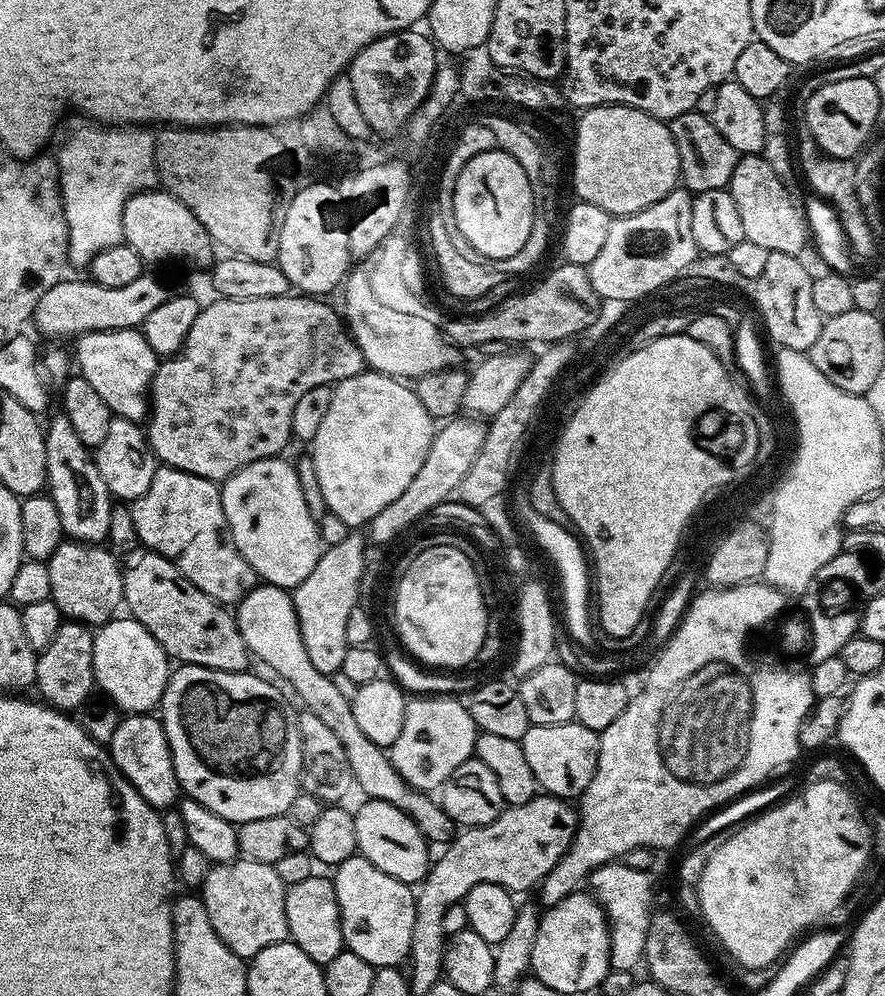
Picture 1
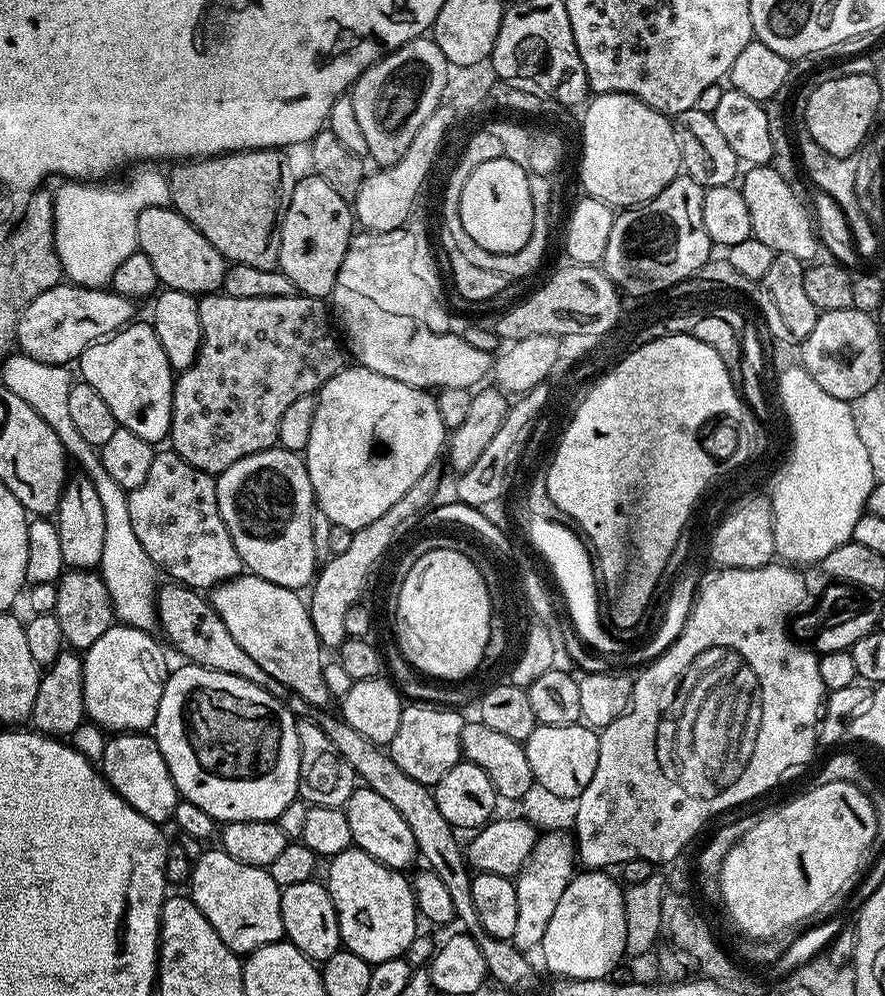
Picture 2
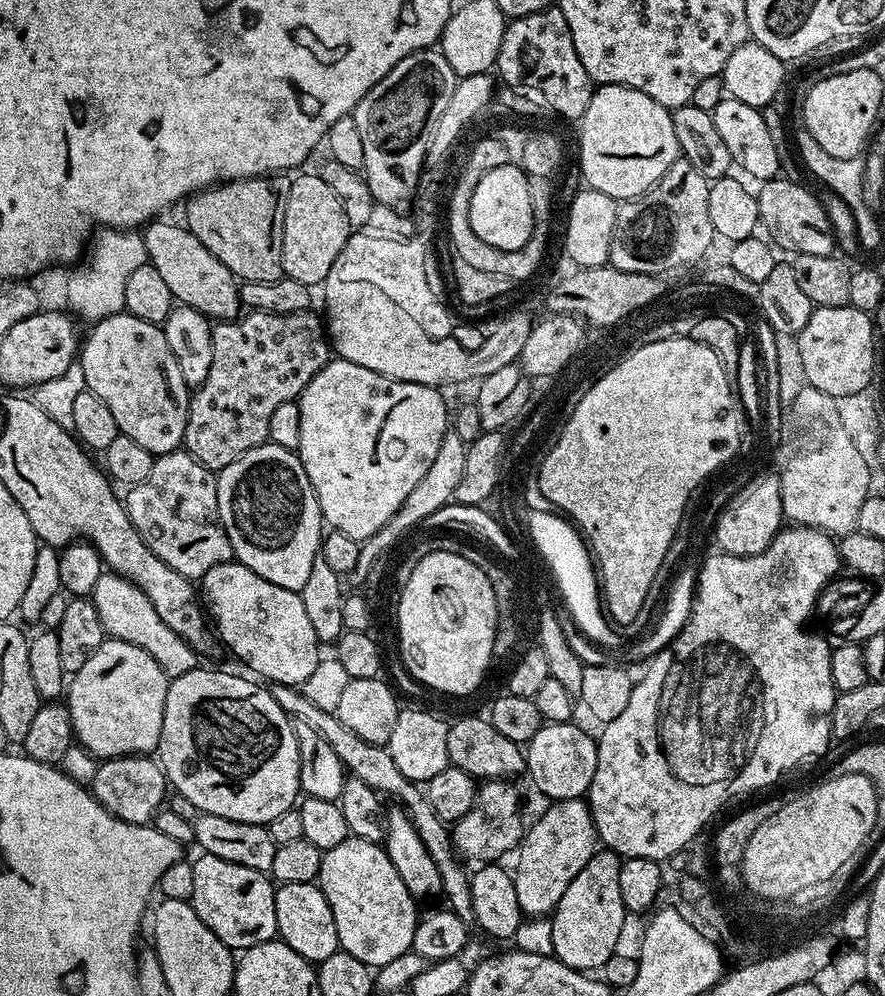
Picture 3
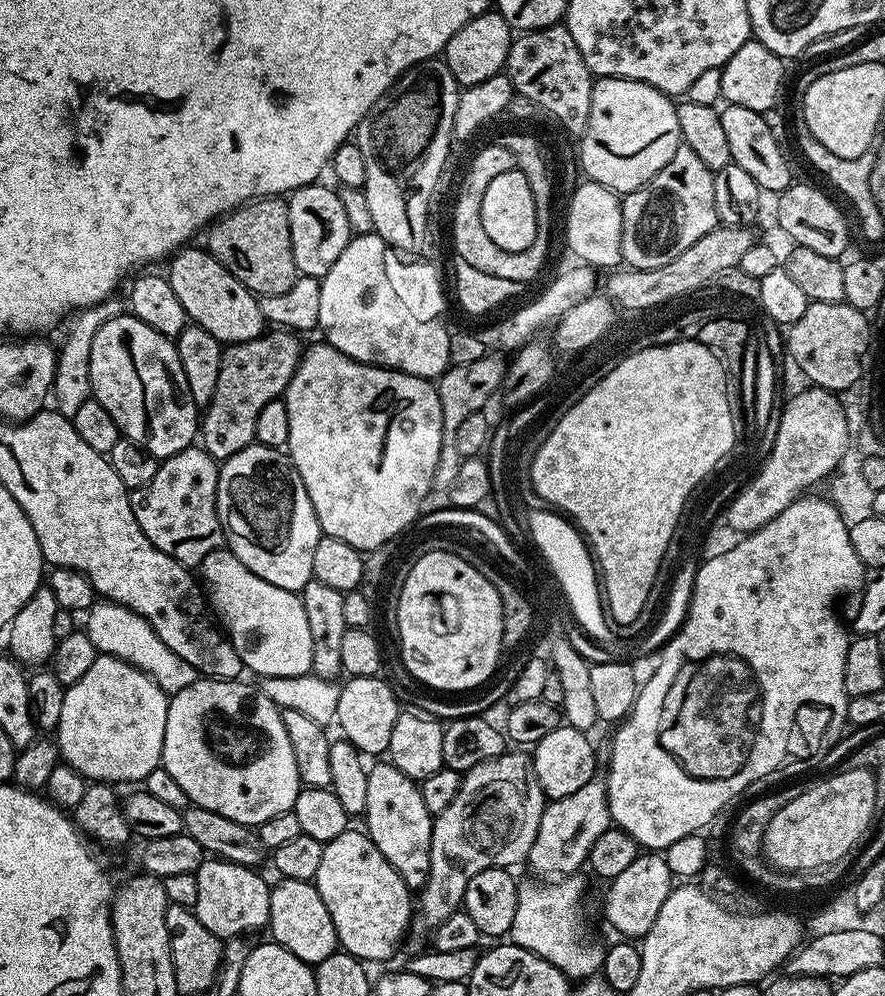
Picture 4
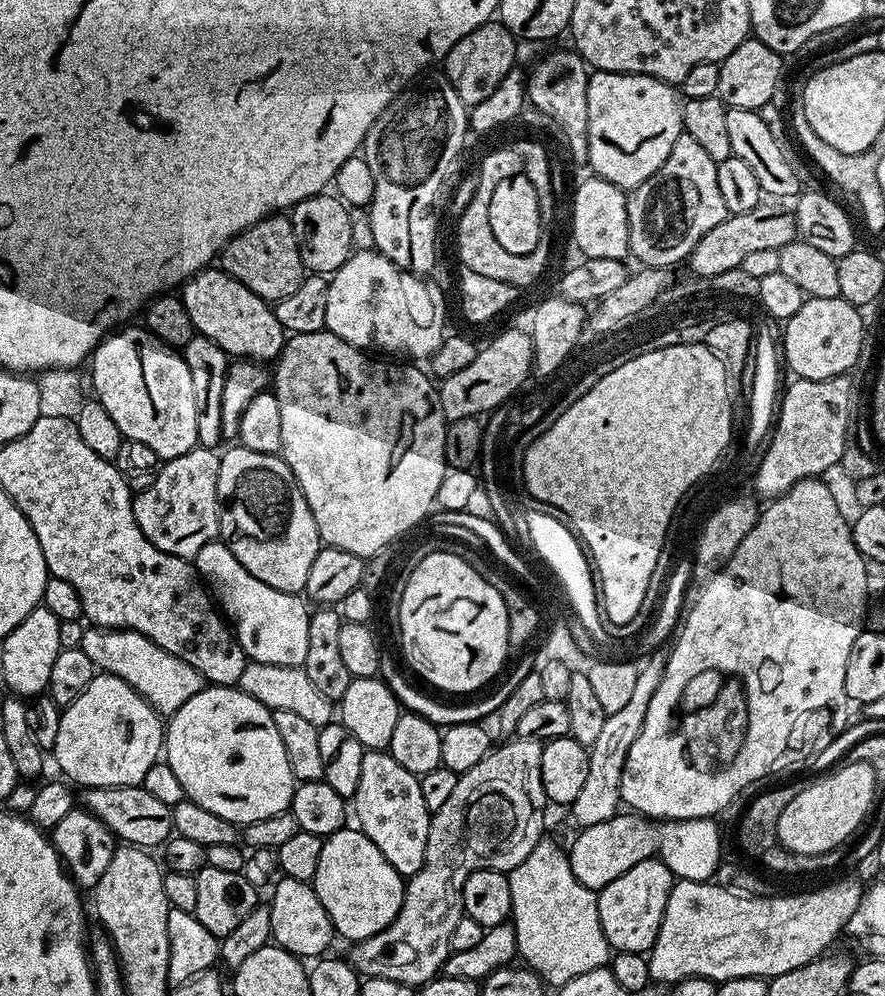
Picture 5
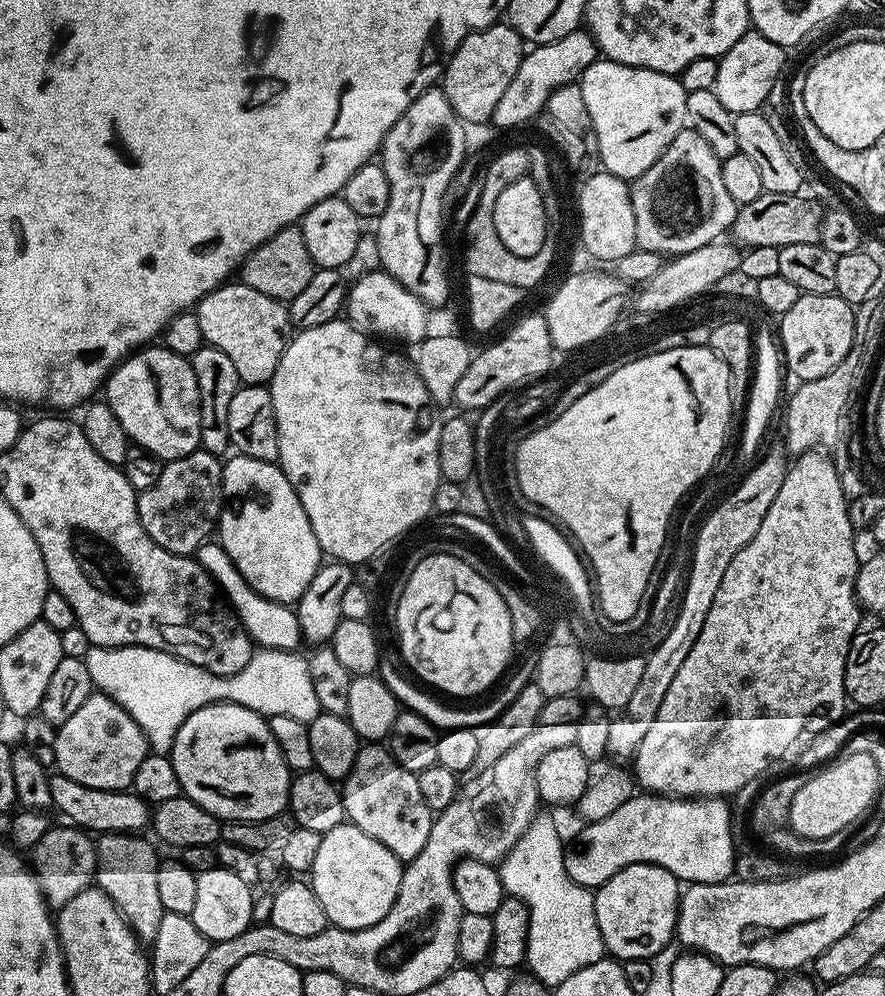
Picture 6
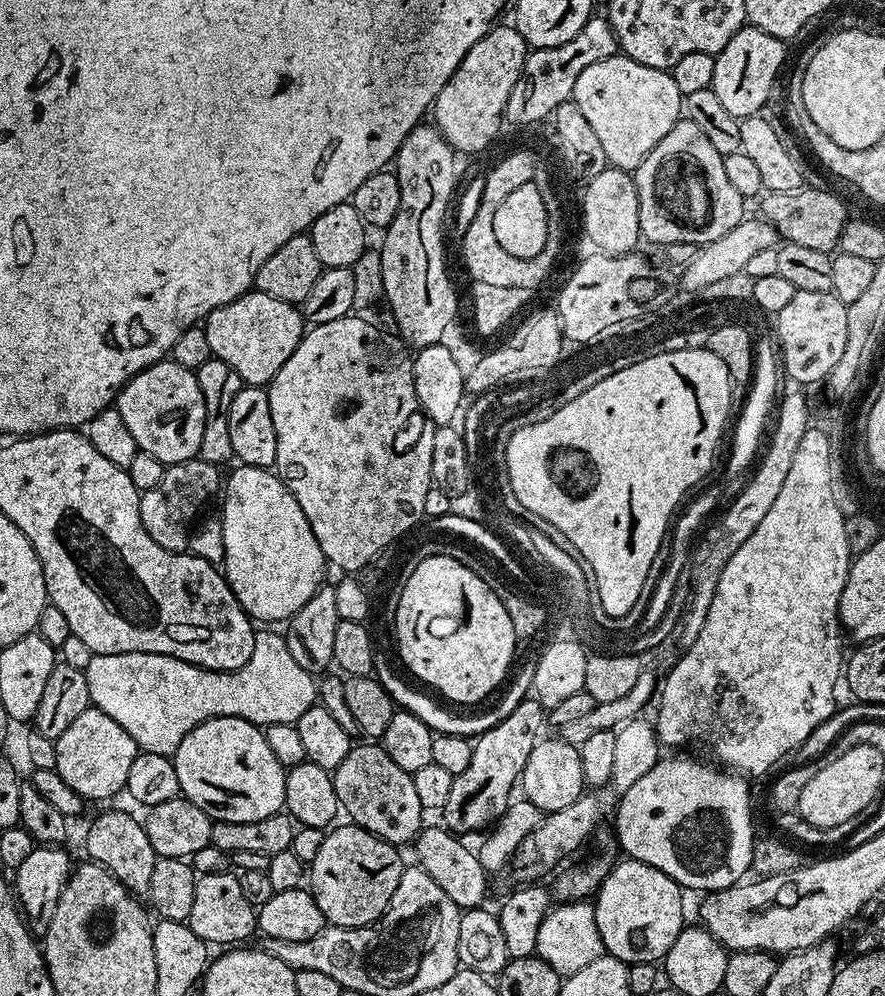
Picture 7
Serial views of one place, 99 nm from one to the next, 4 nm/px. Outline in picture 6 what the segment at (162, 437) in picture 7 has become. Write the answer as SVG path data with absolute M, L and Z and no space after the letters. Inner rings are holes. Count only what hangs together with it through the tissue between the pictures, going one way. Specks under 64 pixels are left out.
M145 346L112 369L102 396L110 410L114 410L118 422L122 422L122 430L126 430L129 441L135 447L150 450L165 462L177 460L200 448L200 395L189 357L174 354L163 346Z

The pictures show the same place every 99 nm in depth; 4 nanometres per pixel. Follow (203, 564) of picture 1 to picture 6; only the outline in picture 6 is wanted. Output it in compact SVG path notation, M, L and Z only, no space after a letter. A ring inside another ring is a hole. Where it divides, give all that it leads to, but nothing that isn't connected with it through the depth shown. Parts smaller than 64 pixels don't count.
M203 450L167 461L158 482L136 497L138 518L146 534L150 534L158 546L170 550L176 556L192 556L211 537L208 536L211 532L213 535L225 503L221 457Z

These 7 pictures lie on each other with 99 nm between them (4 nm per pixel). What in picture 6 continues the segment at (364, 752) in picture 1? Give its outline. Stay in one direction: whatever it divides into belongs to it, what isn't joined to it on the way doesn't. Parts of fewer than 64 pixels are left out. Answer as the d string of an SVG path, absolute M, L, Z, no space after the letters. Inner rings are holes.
M218 542L201 544L198 551L194 553L194 559L208 571L208 577L222 593L223 599L236 613L236 617L240 619L240 624L247 630L253 645L287 652L301 647L302 637L295 611L289 605L279 604L255 592L246 582L246 578L242 578L238 566L234 566L230 554L226 554L226 550Z

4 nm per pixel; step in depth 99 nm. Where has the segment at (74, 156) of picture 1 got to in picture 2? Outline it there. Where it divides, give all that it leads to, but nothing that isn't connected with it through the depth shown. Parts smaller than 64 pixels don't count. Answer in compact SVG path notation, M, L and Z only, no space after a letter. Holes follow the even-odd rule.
M132 166L123 173L125 176L122 177L121 180L112 178L107 182L64 182L61 183L62 186L60 189L55 189L55 191L52 192L52 234L54 236L54 246L56 247L58 258L60 259L61 273L63 273L71 283L81 285L85 288L107 289L114 278L114 270L116 270L122 262L126 262L126 258L130 258L130 254L134 254L138 251L136 246L136 219L138 218L138 214L142 214L142 210L146 210L147 208L169 207L172 202L172 191L168 185L167 175L165 175L163 171L159 172L156 168L159 167Z

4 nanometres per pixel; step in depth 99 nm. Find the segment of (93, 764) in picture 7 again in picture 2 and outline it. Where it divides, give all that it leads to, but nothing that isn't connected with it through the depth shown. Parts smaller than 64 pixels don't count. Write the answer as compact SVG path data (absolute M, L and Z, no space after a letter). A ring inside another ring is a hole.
M116 622L83 653L84 710L91 723L112 734L144 732L155 725L170 663L152 635L151 631Z

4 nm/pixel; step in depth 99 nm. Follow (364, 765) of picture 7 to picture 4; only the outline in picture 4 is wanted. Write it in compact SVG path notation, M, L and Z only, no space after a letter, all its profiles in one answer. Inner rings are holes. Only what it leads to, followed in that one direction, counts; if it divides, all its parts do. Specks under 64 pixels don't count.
M376 762L368 768L366 778L366 806L362 813L363 827L374 846L394 866L398 875L408 883L409 889L424 887L430 874L430 838L434 813L426 810L417 781L411 780L390 762Z

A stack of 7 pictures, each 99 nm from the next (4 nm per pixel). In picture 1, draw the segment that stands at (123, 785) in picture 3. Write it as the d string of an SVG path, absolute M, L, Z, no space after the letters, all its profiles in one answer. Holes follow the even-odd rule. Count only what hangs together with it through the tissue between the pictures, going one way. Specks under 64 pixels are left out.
M147 712L125 715L106 747L116 769L127 778L130 786L134 786L134 790L138 790L138 794L142 794L142 798L146 798L150 807L157 810L171 809L181 799L182 789L164 733L164 721L159 715Z

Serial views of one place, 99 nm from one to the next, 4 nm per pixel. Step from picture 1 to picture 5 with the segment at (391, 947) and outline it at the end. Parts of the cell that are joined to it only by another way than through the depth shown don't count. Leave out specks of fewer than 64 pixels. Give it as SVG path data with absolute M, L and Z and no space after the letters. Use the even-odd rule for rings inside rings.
M345 826L324 840L322 858L318 858L314 887L322 906L326 906L326 914L330 914L333 929L339 935L341 932L348 942L359 942L386 930L386 926L394 922L404 901L406 880L398 874L398 870L394 870L394 866L390 866L390 862L386 862L382 850L378 850L378 846L370 842L370 838L366 838L363 832L351 827Z

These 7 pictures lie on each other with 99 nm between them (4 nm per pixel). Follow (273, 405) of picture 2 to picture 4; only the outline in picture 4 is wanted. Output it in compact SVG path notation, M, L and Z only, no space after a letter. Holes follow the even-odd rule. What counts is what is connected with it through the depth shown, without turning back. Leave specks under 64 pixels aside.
M268 330L250 342L230 344L224 348L214 398L210 398L198 420L199 443L215 460L226 461L238 454L238 450L246 450L246 446L254 443L258 414L262 414L266 402L281 399L290 378L294 378L300 358L306 351L300 340L301 337L294 332Z

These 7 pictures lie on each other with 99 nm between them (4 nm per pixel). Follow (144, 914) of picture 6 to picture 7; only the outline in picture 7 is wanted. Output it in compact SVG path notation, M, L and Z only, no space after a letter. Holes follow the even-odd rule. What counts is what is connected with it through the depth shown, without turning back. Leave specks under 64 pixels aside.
M104 812L92 820L88 833L84 836L84 848L88 851L89 861L101 864L122 886L126 886L133 894L146 894L150 890L150 877L154 871L154 862L158 858L154 846L150 846L150 838L146 838L146 830L139 819L135 820L128 812Z

